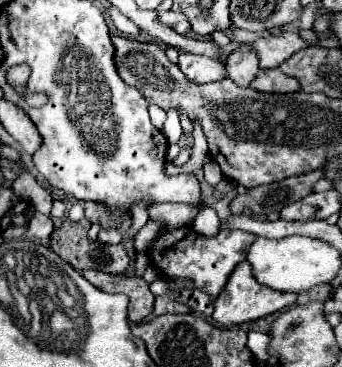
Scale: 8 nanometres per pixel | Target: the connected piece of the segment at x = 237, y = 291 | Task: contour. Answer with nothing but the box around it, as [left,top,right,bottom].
[214,261,296,327]

